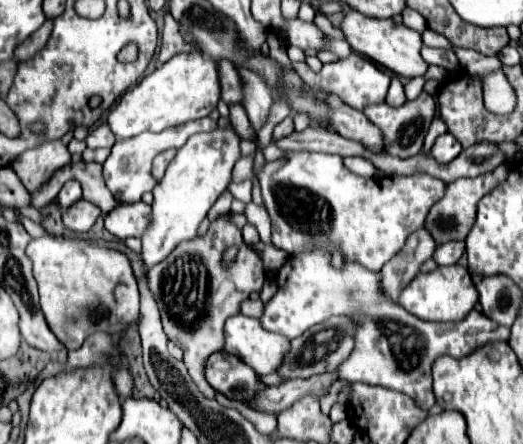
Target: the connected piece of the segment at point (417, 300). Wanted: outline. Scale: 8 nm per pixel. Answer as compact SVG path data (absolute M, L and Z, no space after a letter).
M459 264L439 266L433 272L417 274L409 282L409 286L401 290L401 296L399 296L399 306L403 306L413 316L429 322L457 322L465 318L469 310L473 310L475 302L477 302L475 284L469 276L469 270Z

